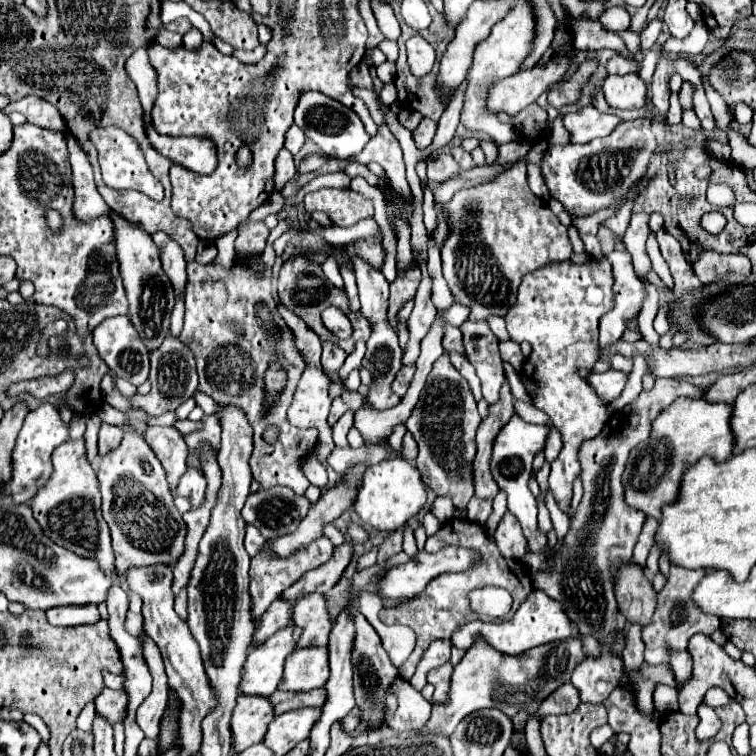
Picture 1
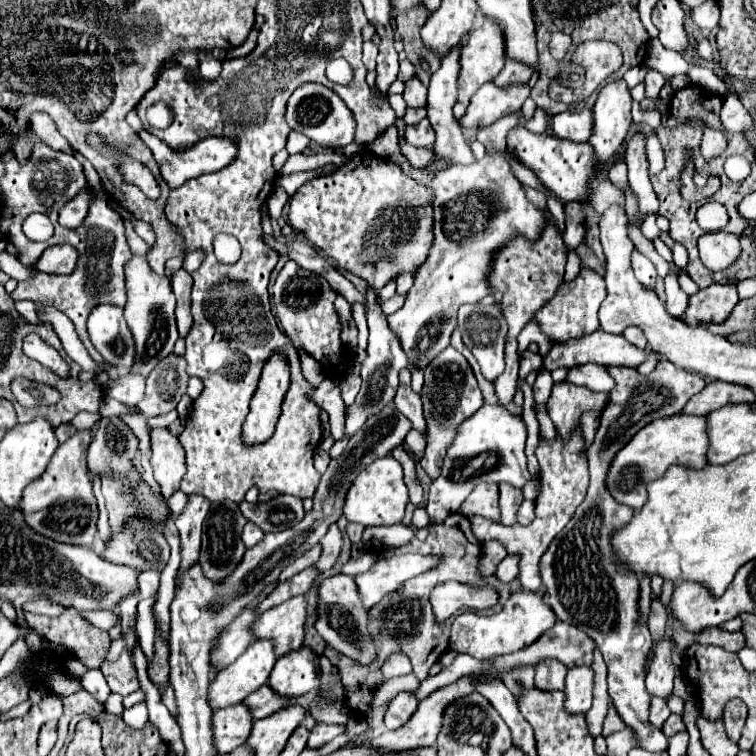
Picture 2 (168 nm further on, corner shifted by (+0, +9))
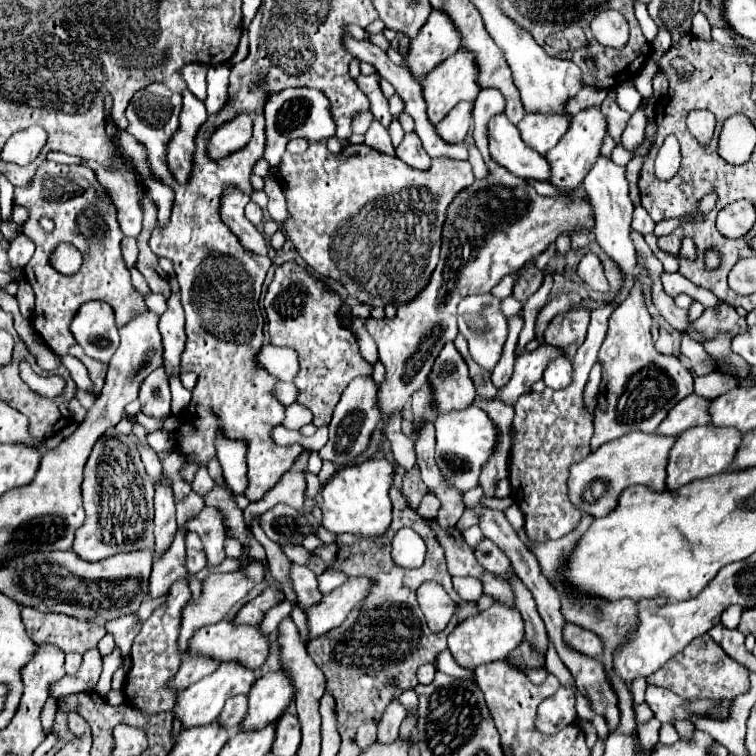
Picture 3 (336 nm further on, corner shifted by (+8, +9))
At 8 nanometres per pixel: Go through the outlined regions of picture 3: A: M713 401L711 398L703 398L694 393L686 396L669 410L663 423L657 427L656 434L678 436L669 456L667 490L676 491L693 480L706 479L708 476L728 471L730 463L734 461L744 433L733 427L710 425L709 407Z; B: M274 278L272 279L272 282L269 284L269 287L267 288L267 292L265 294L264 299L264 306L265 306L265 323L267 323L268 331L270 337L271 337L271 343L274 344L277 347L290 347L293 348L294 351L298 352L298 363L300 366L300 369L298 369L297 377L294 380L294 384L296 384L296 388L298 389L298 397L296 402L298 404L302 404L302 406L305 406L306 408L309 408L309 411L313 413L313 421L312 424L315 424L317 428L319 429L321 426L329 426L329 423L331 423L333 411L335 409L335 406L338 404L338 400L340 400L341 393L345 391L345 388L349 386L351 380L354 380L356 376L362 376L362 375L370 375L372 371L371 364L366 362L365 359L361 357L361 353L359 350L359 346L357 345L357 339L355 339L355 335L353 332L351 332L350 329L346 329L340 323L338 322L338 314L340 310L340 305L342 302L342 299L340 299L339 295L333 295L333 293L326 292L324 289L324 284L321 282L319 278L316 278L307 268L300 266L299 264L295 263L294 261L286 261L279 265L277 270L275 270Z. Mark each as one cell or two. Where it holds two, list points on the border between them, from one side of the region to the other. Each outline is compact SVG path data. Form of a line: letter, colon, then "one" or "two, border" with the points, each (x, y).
A: two, border (709, 423), (691, 426), (678, 437)
B: one

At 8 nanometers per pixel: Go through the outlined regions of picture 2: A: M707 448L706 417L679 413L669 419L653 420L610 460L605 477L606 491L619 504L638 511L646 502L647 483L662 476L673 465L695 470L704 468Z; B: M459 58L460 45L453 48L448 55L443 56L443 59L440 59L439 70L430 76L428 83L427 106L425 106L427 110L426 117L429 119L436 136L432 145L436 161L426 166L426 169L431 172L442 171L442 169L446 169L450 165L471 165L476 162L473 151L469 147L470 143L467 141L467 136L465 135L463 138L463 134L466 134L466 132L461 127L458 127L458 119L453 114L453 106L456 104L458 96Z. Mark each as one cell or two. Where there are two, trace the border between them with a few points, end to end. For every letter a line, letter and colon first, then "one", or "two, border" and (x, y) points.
A: one
B: one

